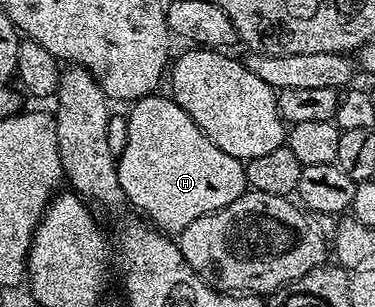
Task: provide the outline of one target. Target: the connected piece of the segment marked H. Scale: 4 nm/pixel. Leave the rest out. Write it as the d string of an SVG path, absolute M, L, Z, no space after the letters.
M160 95L144 96L129 107L132 109L127 109L126 150L122 150L117 159L116 169L125 197L130 204L132 200L134 207L141 208L149 216L147 219L151 227L165 234L179 234L195 219L230 206L245 193L248 179L244 173L245 161L226 154L226 150L218 150L218 146L210 142L194 118L190 118L190 114L186 114L186 110L182 110L182 106L178 106L171 95Z

